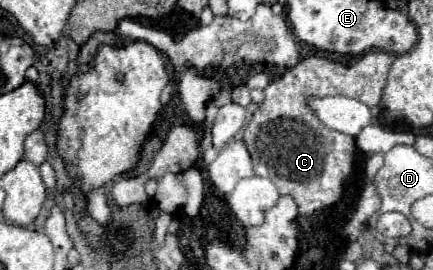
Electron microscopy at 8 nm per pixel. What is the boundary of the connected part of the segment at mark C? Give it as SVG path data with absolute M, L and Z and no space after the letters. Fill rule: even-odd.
M370 51L354 65L346 67L324 57L304 57L296 67L286 69L280 79L272 81L264 89L266 99L262 105L250 103L244 107L246 121L230 141L244 143L252 161L252 173L256 177L270 179L278 187L280 197L290 195L296 201L300 215L316 219L318 211L340 201L344 181L352 171L356 143L354 137L346 137L340 131L324 127L324 123L320 123L320 119L312 115L308 99L324 95L344 95L362 100L372 109L376 108L388 81L392 59L394 55L388 55L384 51Z

